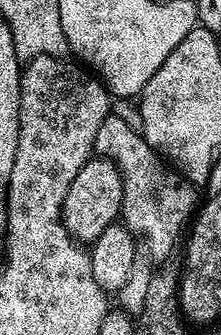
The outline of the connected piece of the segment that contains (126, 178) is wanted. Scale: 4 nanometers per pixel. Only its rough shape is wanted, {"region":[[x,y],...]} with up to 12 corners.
{"region":[[111,114],[93,151],[121,175],[120,223],[156,258],[198,189]]}

